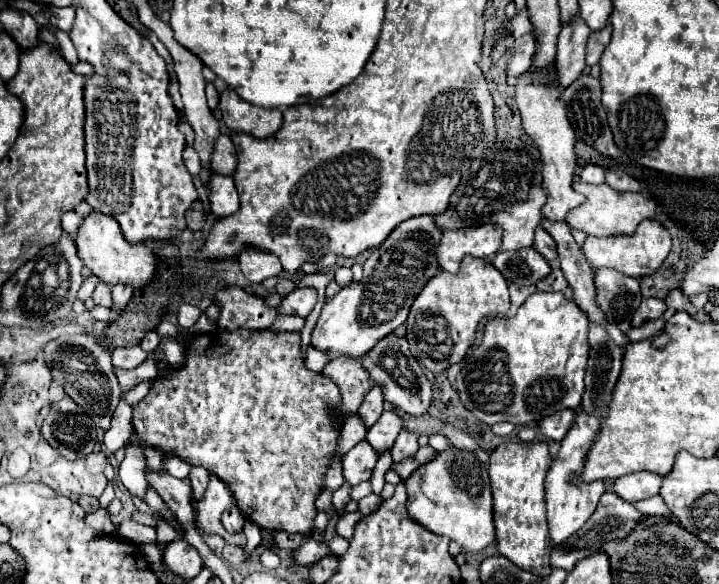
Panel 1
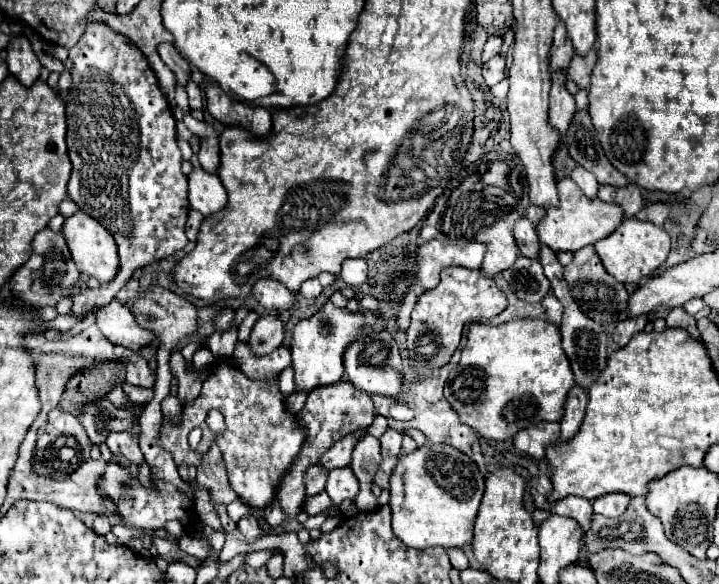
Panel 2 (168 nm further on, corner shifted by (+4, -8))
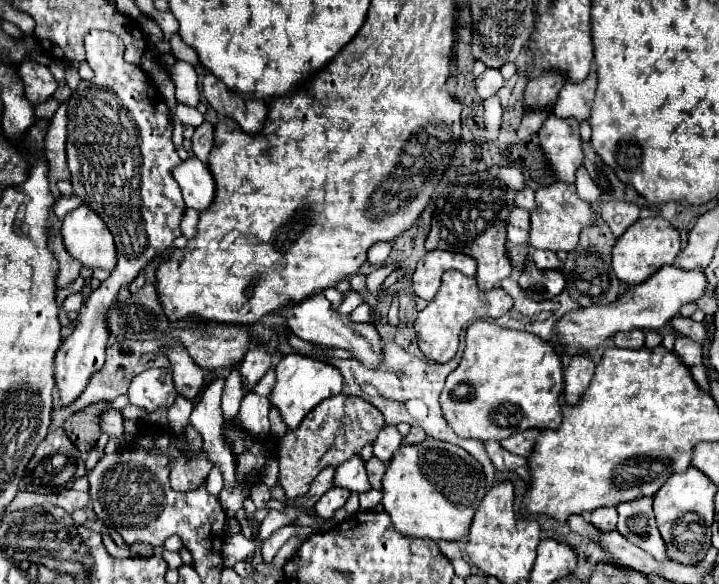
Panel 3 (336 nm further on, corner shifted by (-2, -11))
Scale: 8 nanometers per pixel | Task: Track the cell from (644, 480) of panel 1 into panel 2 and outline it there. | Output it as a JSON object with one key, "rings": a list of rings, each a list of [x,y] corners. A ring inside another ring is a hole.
{"rings":[[[609,494],[609,496],[601,496],[601,500],[593,502],[593,510],[595,514],[607,516],[607,518],[617,518],[621,516],[621,512],[625,512],[625,504],[629,504],[629,496],[621,496],[621,494]]]}

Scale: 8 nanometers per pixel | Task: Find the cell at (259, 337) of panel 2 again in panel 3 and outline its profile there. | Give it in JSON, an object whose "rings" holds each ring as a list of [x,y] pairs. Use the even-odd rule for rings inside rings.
{"rings":[[[259,343],[259,347],[251,347],[251,351],[245,353],[243,363],[241,363],[243,387],[251,391],[269,367],[271,367],[271,353],[267,351],[267,347],[263,343]]]}

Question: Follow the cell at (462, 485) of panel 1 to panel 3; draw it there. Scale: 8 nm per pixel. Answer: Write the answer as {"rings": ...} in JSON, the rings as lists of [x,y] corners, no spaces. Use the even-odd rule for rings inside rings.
{"rings":[[[427,437],[417,445],[401,445],[383,477],[383,507],[393,527],[411,539],[461,541],[487,493],[485,473],[467,451]]]}

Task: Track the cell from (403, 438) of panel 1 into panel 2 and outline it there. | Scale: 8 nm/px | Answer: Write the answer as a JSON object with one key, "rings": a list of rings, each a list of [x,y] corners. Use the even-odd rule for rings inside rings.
{"rings":[[[387,428],[387,430],[385,430],[385,434],[379,438],[383,458],[387,458],[387,456],[397,458],[397,456],[401,454],[401,440],[403,440],[403,434],[401,434],[401,432]]]}

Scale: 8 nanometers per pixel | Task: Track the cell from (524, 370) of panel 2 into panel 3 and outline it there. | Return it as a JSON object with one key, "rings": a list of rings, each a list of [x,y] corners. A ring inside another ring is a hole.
{"rings":[[[475,321],[467,327],[465,351],[459,367],[447,377],[441,393],[441,409],[459,437],[473,437],[479,441],[503,441],[519,431],[527,429],[559,429],[563,421],[561,395],[563,395],[565,367],[555,345],[539,339],[539,335],[527,335],[527,331],[503,329],[489,321]]]}

